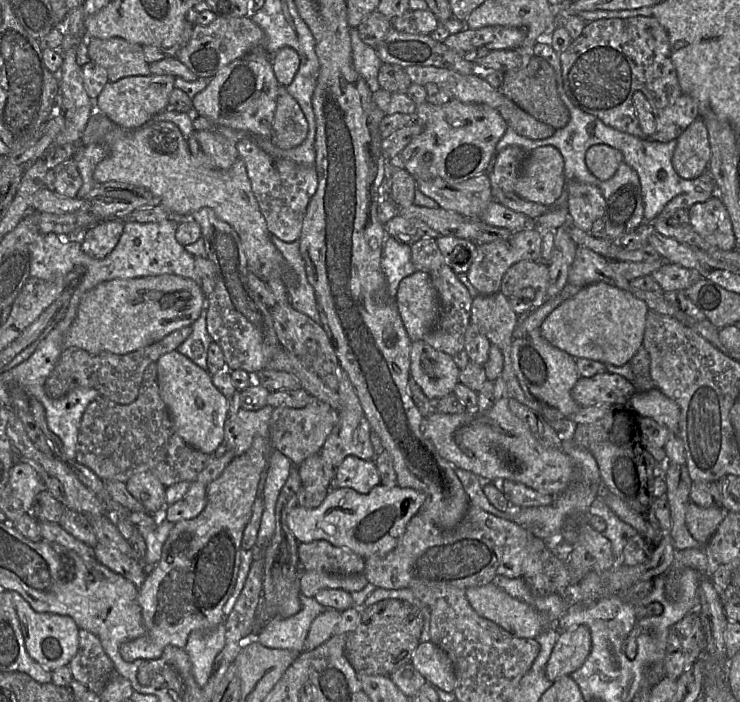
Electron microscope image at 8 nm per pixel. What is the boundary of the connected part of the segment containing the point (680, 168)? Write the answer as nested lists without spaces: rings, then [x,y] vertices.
[[[702,118],[691,123],[677,138],[672,165],[683,179],[695,179],[708,169],[711,157],[709,135]]]

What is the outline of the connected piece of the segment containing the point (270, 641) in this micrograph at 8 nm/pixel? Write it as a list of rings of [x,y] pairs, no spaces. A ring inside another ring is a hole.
[[[300,593],[300,602],[301,602],[301,610],[293,616],[287,618],[274,618],[270,620],[261,630],[258,631],[257,640],[263,646],[273,649],[288,649],[294,652],[302,652],[304,641],[308,634],[309,628],[313,620],[321,613],[326,611],[327,609],[334,609],[334,608],[327,608],[321,605],[318,601],[315,600],[314,597],[307,597],[304,594]]]

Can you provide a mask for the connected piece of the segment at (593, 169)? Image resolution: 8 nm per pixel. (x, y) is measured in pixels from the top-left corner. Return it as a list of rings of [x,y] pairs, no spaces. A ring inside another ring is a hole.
[[[602,144],[592,145],[585,154],[588,171],[600,181],[610,179],[622,161],[623,155],[619,150]]]

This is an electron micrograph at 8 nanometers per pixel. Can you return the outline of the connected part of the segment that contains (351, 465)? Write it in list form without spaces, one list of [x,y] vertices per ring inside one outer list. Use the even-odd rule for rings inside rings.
[[[353,455],[346,456],[336,467],[335,477],[339,488],[352,488],[361,494],[366,494],[381,484],[375,461]]]

